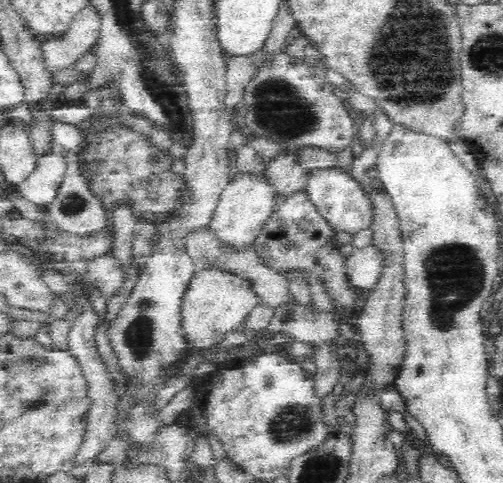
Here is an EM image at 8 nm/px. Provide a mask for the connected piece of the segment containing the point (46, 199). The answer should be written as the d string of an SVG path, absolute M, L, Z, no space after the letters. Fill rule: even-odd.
M48 150L37 157L35 168L16 185L20 197L41 207L52 203L56 197L67 161L62 153Z

